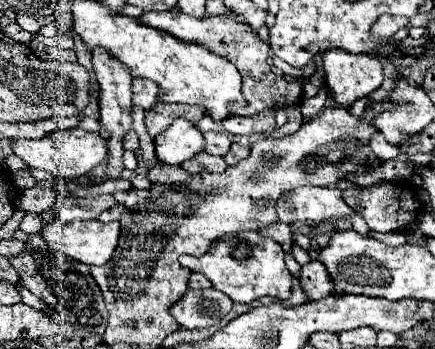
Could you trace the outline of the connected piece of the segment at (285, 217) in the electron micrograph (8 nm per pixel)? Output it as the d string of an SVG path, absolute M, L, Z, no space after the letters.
M296 188L278 198L278 218L284 224L292 224L296 220L336 220L336 218L348 218L352 222L352 228L368 236L368 224L364 224L364 218L352 210L338 188Z

